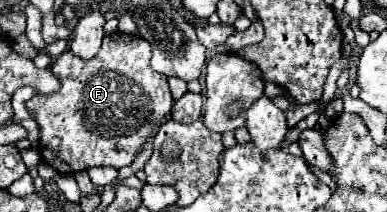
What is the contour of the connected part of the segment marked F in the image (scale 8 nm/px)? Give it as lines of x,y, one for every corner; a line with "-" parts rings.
120,32
104,36
100,52
90,60
82,60
70,50
62,52
52,64
52,72
58,76
60,88
54,94
36,94
26,102
26,108
34,114
34,120
40,128
42,162
60,174
74,174
94,166
130,166
150,136
154,124
172,108
172,94
166,76
152,70
150,58
152,48
146,40

